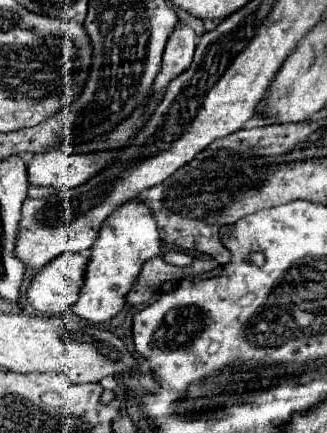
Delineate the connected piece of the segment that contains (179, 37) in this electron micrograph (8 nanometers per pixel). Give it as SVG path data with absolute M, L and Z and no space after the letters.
M178 25L172 35L168 37L166 49L164 49L164 59L162 59L162 69L152 85L154 93L164 93L166 85L178 77L182 71L188 69L192 55L194 55L194 47L196 47L196 33L186 27L186 25Z

